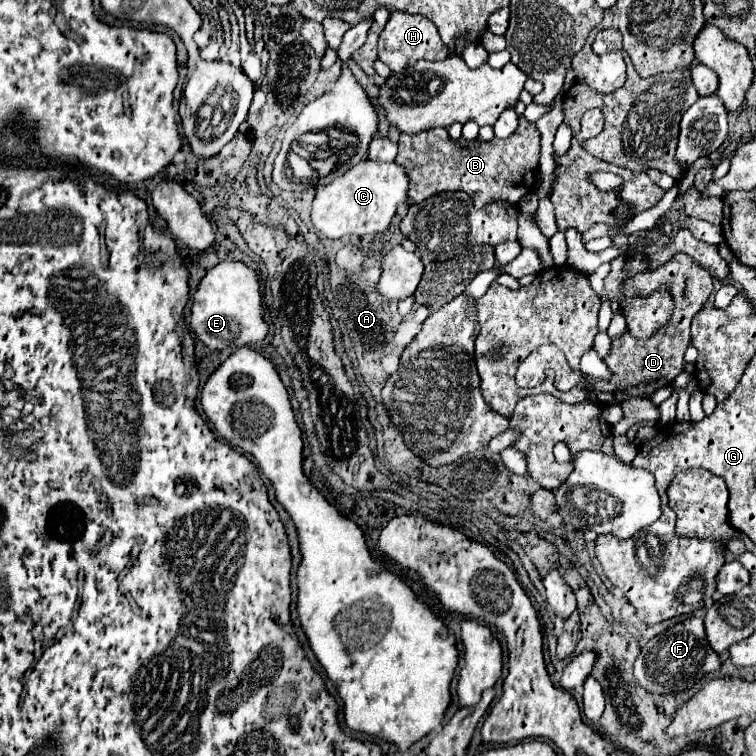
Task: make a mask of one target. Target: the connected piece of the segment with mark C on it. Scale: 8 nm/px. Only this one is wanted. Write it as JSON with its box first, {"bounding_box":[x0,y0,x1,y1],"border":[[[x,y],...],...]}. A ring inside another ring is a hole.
{"bounding_box":[311,160,409,238],"border":[[[361,160],[349,168],[343,176],[335,178],[331,184],[317,190],[311,210],[311,220],[315,230],[325,238],[341,236],[365,236],[373,232],[383,232],[389,228],[397,206],[407,202],[409,176],[407,170],[395,162]]]}

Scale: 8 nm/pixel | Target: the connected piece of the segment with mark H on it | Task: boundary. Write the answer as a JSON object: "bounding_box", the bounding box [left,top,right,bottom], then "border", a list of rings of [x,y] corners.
{"bounding_box":[379,12,449,72],"border":[[[391,12],[385,30],[379,36],[379,60],[385,62],[393,72],[401,72],[417,60],[445,60],[447,56],[449,48],[443,44],[437,26],[429,18],[407,12]]]}

